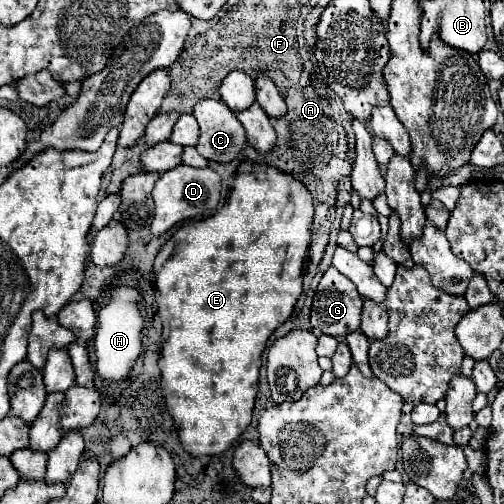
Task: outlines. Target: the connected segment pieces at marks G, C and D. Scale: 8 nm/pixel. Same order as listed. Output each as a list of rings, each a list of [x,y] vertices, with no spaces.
[[[329,267],[315,291],[313,297],[313,309],[311,309],[311,325],[315,331],[333,335],[333,337],[345,337],[351,331],[357,331],[361,325],[361,309],[363,309],[363,297],[359,297],[359,291],[355,289],[353,281],[343,277],[335,267]]]
[[[215,99],[199,101],[193,109],[199,123],[197,151],[207,161],[229,163],[247,147],[247,133],[235,113]]]
[[[177,165],[175,169],[161,173],[153,189],[155,217],[151,223],[151,233],[161,235],[179,221],[211,213],[219,205],[219,191],[221,191],[221,177],[211,167],[195,169],[189,165]]]

